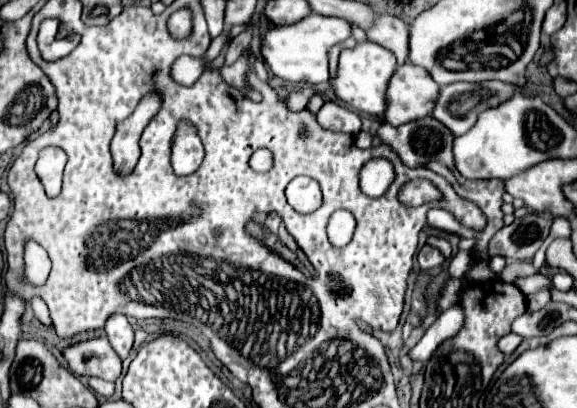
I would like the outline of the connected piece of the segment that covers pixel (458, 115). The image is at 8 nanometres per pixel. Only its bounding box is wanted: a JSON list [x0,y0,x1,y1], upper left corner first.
[431,80,537,136]

